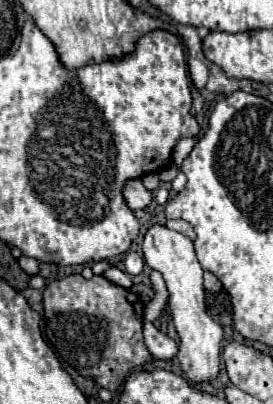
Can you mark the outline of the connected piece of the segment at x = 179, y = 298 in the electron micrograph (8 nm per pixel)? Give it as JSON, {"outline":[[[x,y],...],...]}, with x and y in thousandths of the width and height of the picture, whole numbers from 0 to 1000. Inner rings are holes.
{"outline":[[[564,554],[542,564],[542,574],[527,584],[520,624],[527,624],[527,649],[557,668],[579,668],[608,693],[608,708],[623,723],[615,757],[630,767],[637,807],[659,832],[652,891],[659,891],[667,921],[681,926],[681,936],[703,950],[791,941],[806,926],[806,871],[813,871],[821,822],[813,822],[813,807],[791,802],[755,777],[747,708],[740,708],[740,673],[747,668],[733,658],[733,649],[718,644],[711,599],[645,569],[601,564],[601,554]]]}

